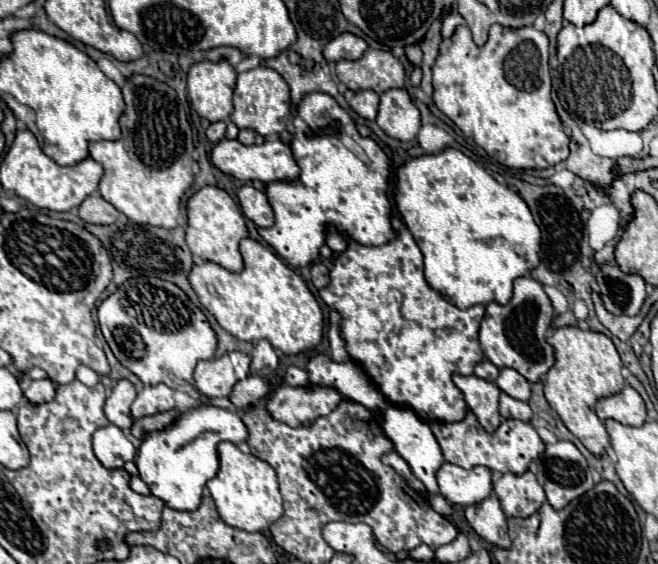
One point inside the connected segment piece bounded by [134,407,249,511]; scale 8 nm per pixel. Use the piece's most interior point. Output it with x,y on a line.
176,463

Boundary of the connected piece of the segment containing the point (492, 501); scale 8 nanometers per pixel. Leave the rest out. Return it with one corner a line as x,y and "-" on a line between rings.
487,497
481,503
469,505
465,509
465,519
471,529
489,545
495,547
511,547
511,539
507,535
507,517
501,511
501,503
497,497

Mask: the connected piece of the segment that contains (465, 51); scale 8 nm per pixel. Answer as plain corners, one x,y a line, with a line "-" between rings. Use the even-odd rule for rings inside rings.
467,25
457,27
449,41
441,43
439,57
433,65
433,101
441,113
445,113
467,137
487,151
493,159
515,169
547,169
569,157
569,135
563,129
555,103
551,101
551,77
549,77
549,39
545,33
533,27
503,27
493,25
489,39
483,47
477,47
471,39

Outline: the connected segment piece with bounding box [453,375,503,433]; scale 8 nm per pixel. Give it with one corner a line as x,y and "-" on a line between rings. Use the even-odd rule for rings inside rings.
455,375
453,383
463,393
467,407
475,415
479,425
485,431
493,433
503,421
499,415
499,393
501,391
497,389
497,385
493,385
485,379
479,379
475,375
471,375
471,377

